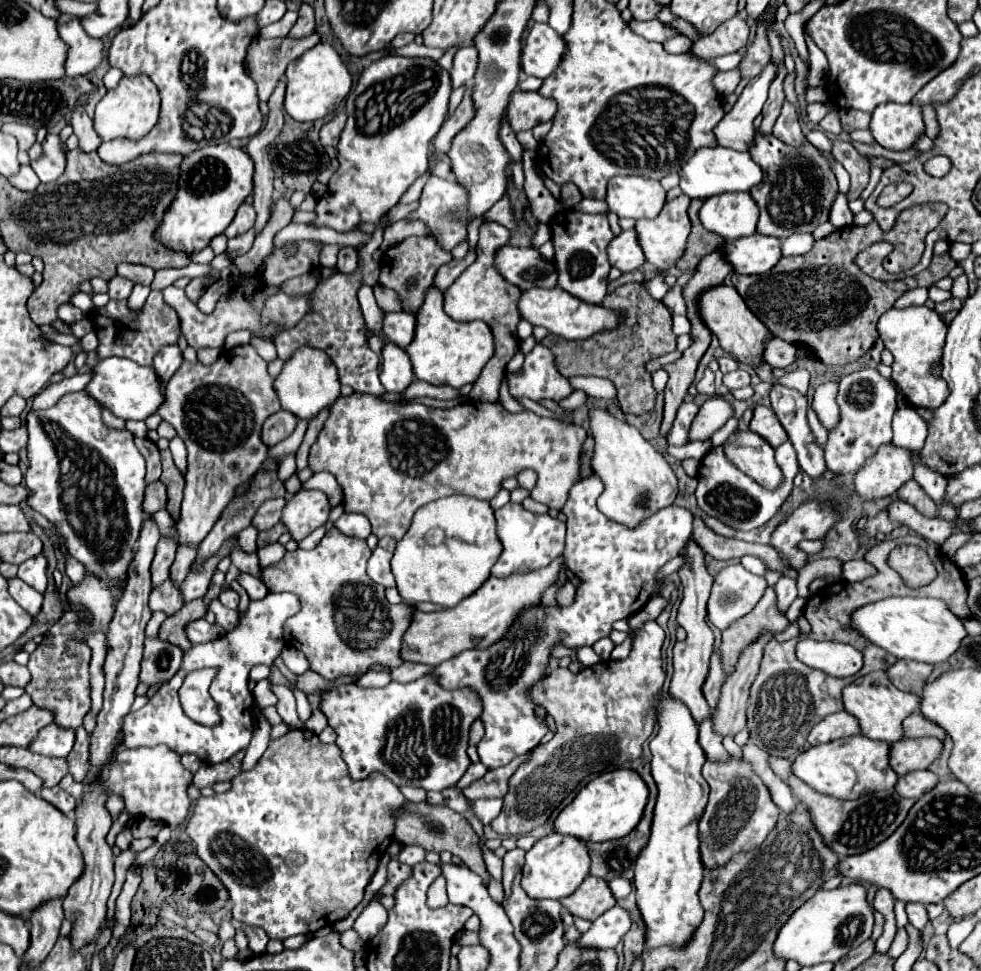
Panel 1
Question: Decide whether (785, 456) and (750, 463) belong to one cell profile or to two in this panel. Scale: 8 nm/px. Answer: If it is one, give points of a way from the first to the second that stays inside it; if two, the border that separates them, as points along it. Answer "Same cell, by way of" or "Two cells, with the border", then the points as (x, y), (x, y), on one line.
Two cells, with the border (778, 486), (781, 484), (783, 476), (780, 467), (778, 466), (775, 460), (775, 449)

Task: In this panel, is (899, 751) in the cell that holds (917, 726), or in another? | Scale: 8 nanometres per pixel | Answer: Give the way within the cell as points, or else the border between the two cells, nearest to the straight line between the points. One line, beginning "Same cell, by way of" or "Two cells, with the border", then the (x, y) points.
Two cells, with the border (905, 737), (911, 739), (921, 737), (934, 737), (938, 738), (938, 740), (943, 741)

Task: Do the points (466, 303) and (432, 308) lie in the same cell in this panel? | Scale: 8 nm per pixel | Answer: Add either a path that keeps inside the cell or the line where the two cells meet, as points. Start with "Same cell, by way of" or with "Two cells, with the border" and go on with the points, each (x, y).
Two cells, with the border (443, 293), (443, 309), (450, 318), (459, 321), (483, 320), (492, 331), (495, 344), (494, 355), (484, 366), (478, 379), (473, 383)

